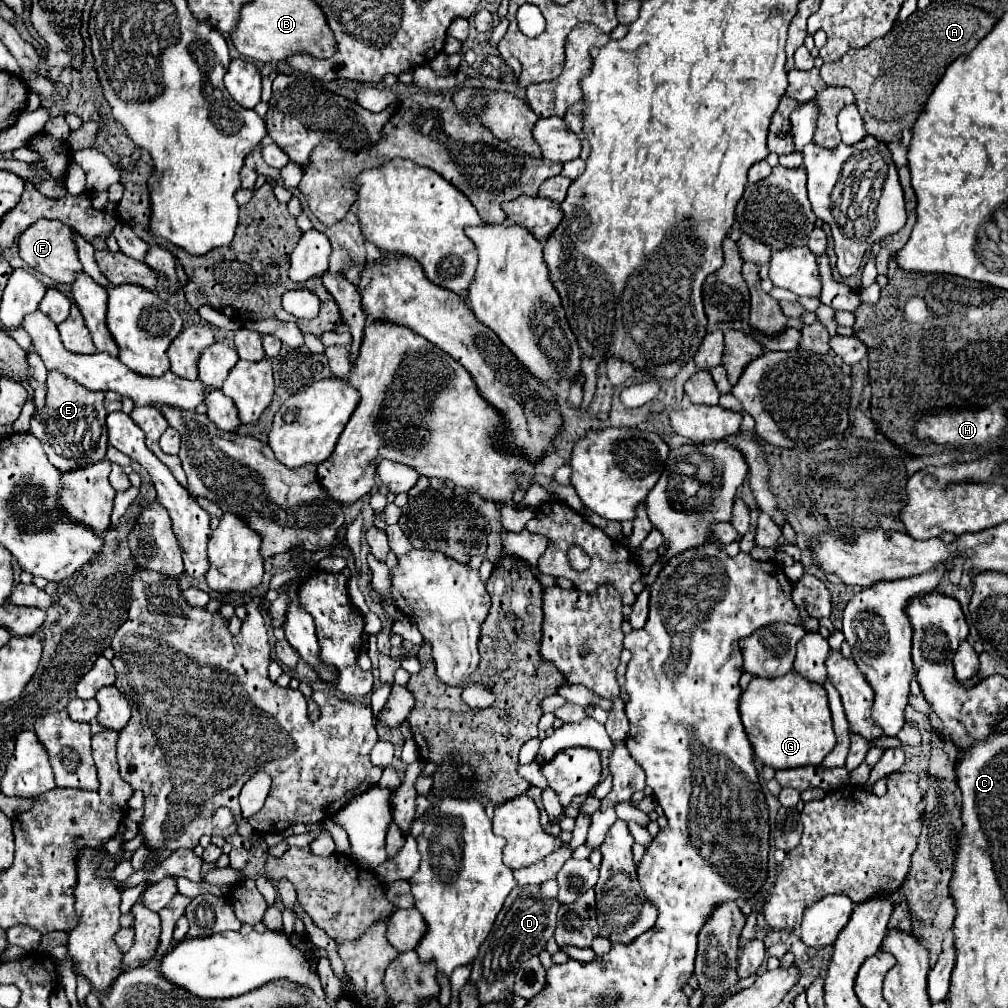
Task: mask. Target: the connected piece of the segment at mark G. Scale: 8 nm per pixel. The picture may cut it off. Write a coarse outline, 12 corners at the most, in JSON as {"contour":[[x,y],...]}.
{"contour":[[753,677],[739,715],[775,771],[835,747],[823,685]]}

